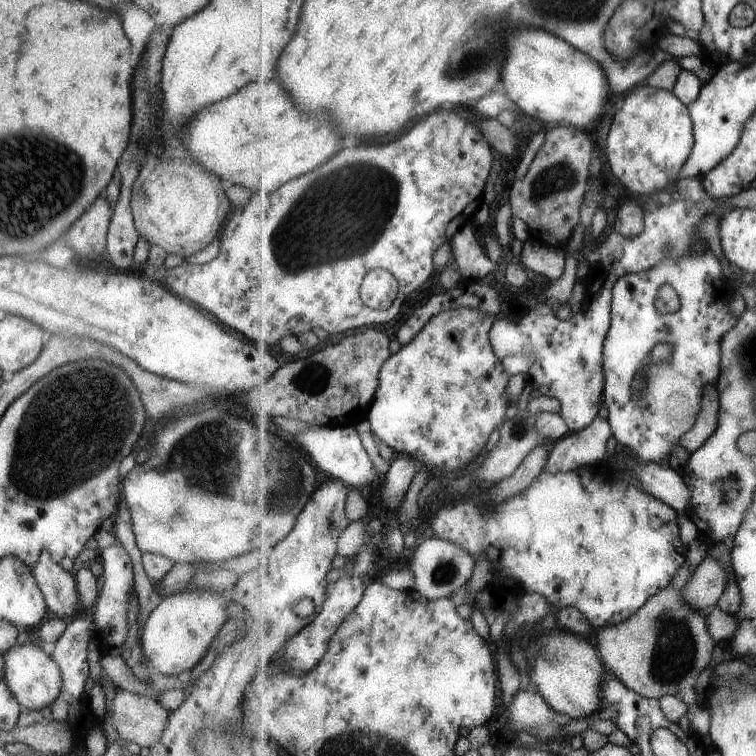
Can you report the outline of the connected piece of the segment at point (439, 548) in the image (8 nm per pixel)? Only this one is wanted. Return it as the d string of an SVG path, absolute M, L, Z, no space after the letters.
M430 537L418 546L408 565L410 569L407 569L413 571L416 578L414 588L426 598L435 601L451 597L462 586L467 586L474 576L476 559L462 543Z

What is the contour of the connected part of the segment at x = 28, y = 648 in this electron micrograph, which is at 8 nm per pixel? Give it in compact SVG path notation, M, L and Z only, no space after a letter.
M36 644L16 645L2 654L5 664L4 674L11 693L21 704L31 711L49 707L61 693L63 680L57 662Z

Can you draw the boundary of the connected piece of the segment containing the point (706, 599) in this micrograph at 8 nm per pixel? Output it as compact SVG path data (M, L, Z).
M707 556L682 589L685 591L685 600L691 607L698 611L711 611L725 596L728 580L732 576L739 584L739 577L733 562L731 563L732 572L722 562Z

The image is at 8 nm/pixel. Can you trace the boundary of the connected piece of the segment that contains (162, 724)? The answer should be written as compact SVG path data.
M118 690L114 696L108 695L112 700L111 705L107 705L107 711L112 713L113 725L116 728L120 740L125 742L136 742L141 748L151 748L162 738L163 732L166 730L169 710L164 708L156 699L148 695L139 695L130 691Z

